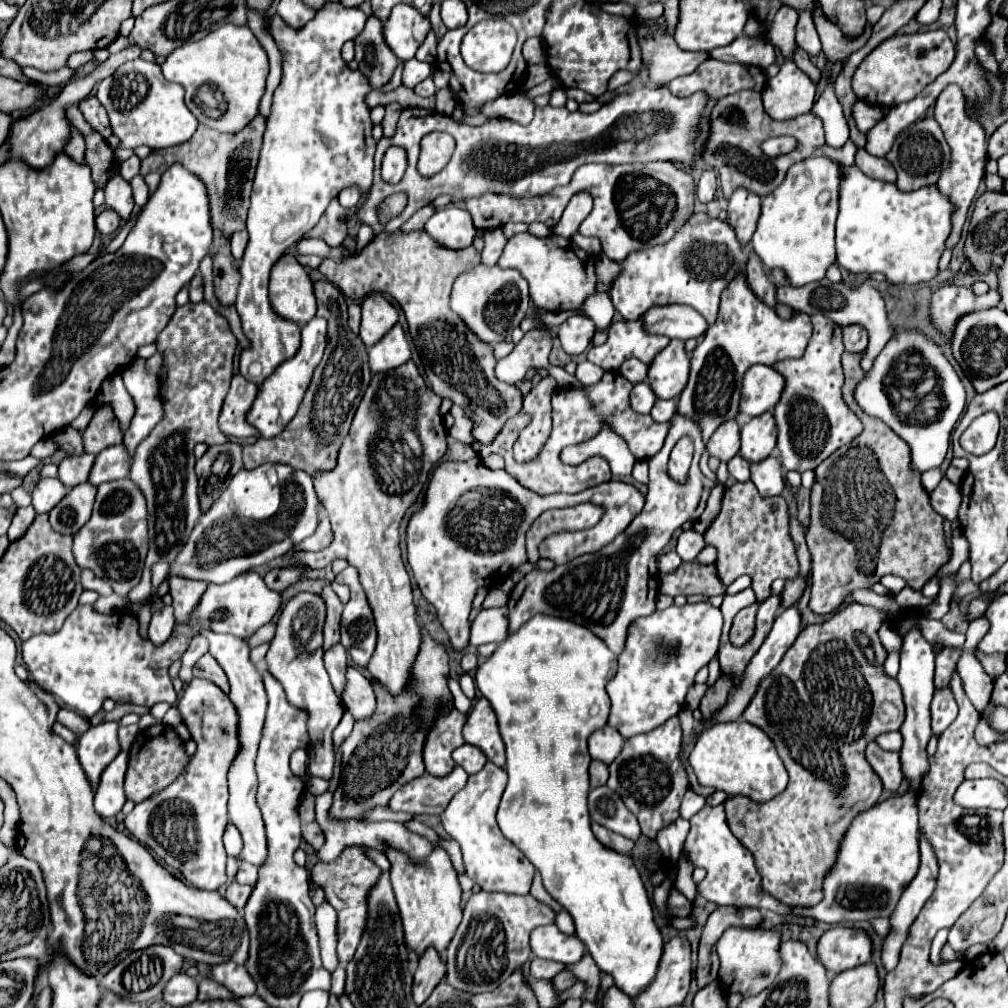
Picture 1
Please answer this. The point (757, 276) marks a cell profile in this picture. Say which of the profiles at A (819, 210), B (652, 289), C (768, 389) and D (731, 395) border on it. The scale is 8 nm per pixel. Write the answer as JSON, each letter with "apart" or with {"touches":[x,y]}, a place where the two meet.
{"A":{"touches":[759,258]},"B":{"touches":[747,257]},"C":"apart","D":{"touches":[755,292]}}

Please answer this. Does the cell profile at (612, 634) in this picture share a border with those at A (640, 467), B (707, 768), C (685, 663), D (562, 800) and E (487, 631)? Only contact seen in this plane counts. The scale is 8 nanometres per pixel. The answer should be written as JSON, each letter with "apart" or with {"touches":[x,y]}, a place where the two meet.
{"A":{"touches":[648,472]},"B":"apart","C":{"touches":[629,624]},"D":{"touches":[571,621]},"E":{"touches":[507,620]}}

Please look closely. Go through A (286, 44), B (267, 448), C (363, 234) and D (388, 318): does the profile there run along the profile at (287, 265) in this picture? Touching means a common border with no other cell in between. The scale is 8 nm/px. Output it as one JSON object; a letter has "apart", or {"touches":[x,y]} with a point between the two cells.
{"A":{"touches":[269,298]},"B":{"touches":[315,299]},"C":"apart","D":"apart"}

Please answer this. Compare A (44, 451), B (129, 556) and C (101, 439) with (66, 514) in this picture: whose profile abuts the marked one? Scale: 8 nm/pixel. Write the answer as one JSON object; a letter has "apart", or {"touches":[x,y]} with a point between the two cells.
{"A":"apart","B":{"touches":[91,512]},"C":"apart"}

